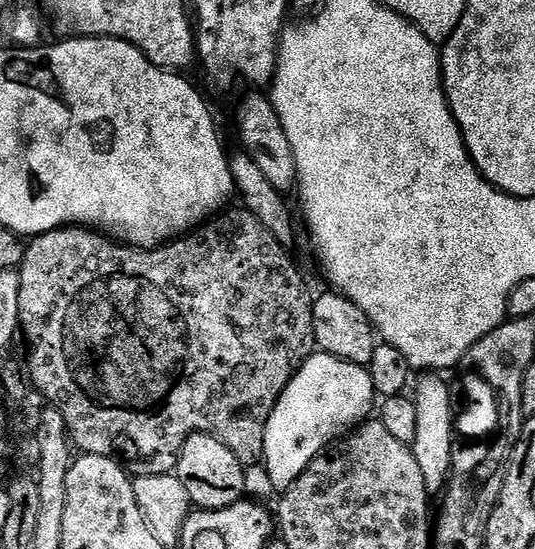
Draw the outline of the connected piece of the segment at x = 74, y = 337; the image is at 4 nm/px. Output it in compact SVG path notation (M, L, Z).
M243 209L232 211L229 215L224 214L217 214L195 233L189 233L155 249L129 247L79 225L65 225L56 231L48 231L45 235L37 235L25 246L24 259L18 268L18 305L22 339L28 342L26 375L31 386L35 390L37 387L48 398L47 402L62 413L71 442L81 452L115 459L125 471L136 477L170 475L175 472L180 450L188 438L192 435L214 435L223 439L244 468L263 464L264 438L270 413L296 370L317 350L312 316L314 299L311 294L308 296L303 273L284 252L287 251L285 244L279 243L274 233L270 233L270 229L262 225L262 221L258 221L258 217Z

